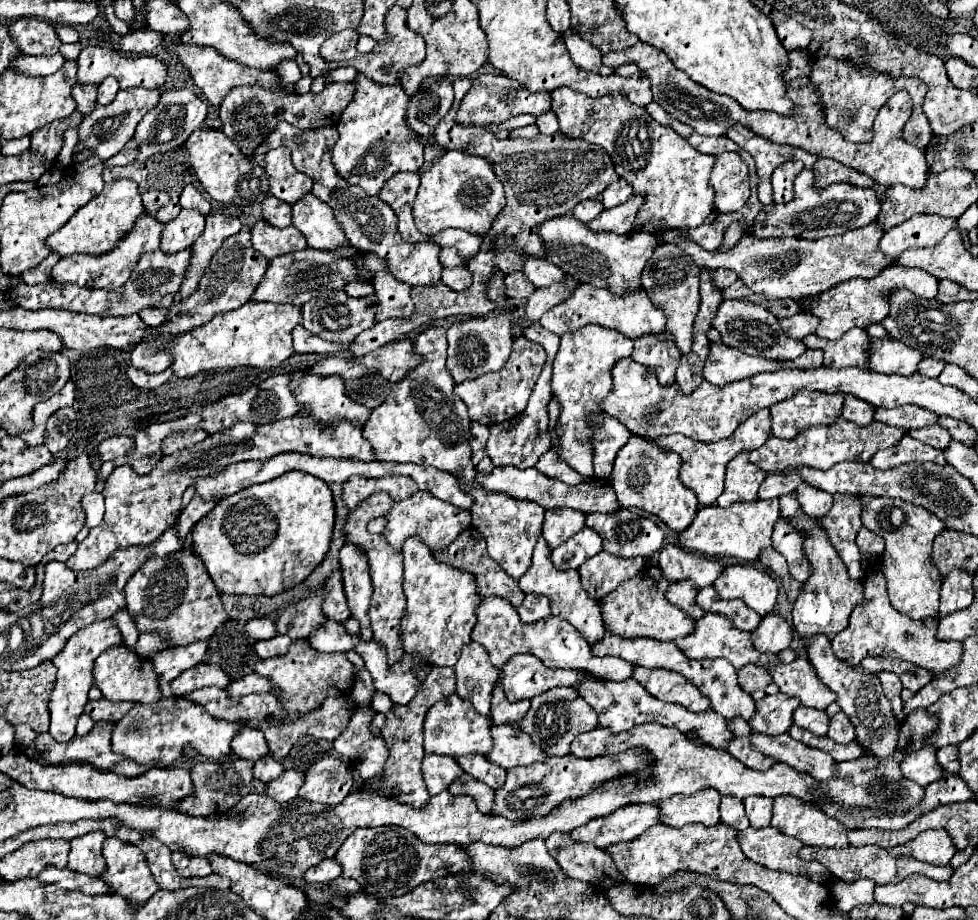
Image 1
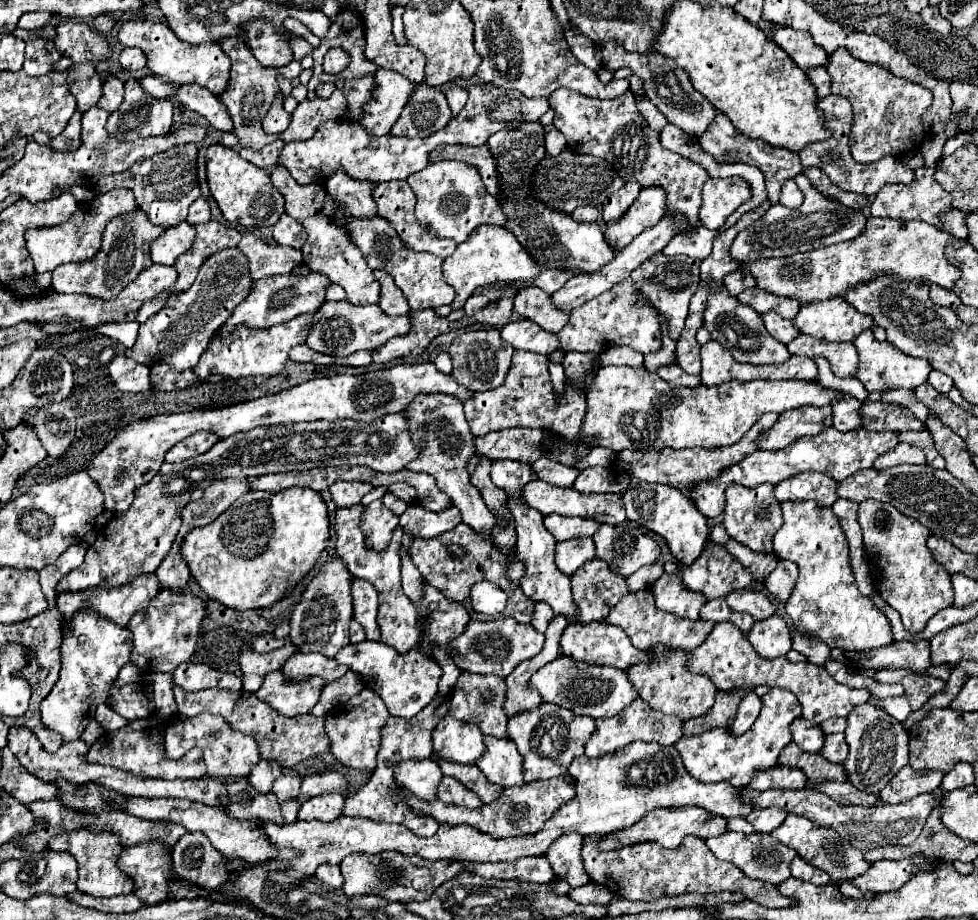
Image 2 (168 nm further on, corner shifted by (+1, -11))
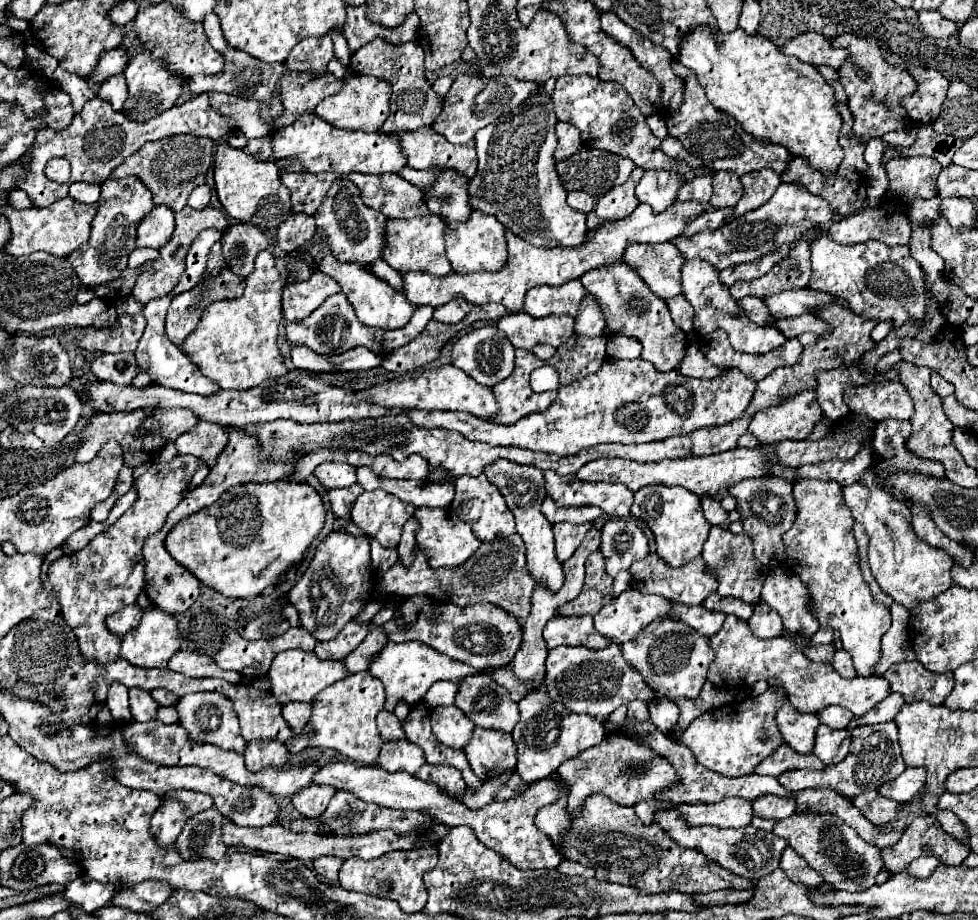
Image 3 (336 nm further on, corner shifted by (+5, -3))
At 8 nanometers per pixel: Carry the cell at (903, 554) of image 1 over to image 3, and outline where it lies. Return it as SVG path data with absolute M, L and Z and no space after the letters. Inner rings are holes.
M860 483L842 487L842 495L854 519L864 525L870 537L868 563L884 593L892 595L894 601L904 605L908 611L914 611L920 603L932 601L952 587L952 557L916 537L912 531L912 511L906 503L894 499L894 495L884 489L866 489Z

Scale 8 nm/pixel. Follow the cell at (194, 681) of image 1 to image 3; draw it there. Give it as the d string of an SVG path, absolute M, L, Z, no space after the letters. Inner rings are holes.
M178 651L176 655L172 655L168 667L186 677L222 677L230 683L240 683L242 679L240 673L224 671L208 655L200 655L194 651Z

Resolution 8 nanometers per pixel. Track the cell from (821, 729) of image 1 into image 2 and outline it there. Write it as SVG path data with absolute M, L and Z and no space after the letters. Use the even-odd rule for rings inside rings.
M798 717L798 719L792 721L790 733L792 733L792 741L802 751L818 753L822 749L822 745L824 745L824 733L822 733L822 729L818 725L814 725L814 723L808 723L802 717Z

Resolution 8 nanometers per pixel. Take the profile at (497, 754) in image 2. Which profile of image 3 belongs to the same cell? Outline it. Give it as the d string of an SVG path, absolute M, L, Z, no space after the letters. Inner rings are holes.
M476 727L468 747L464 747L464 753L482 781L516 767L516 745L510 733Z

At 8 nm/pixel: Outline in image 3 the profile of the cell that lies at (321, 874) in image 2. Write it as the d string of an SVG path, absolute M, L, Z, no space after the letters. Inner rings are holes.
M318 857L318 859L314 859L314 869L318 871L318 875L326 877L328 881L338 879L340 865L342 865L342 859L338 859L338 857Z

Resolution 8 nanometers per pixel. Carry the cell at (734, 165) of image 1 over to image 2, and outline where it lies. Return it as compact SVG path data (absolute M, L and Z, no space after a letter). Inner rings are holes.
M742 177L708 179L702 189L700 223L708 229L720 229L746 199L750 199L750 185Z

